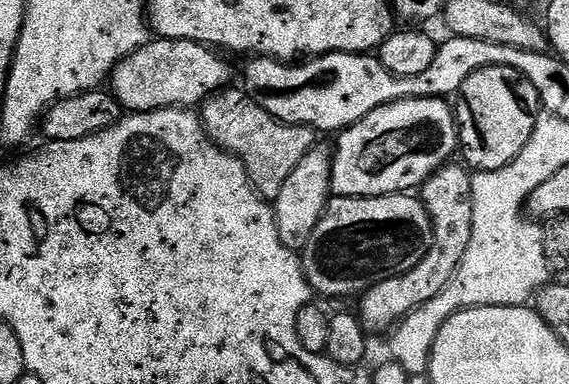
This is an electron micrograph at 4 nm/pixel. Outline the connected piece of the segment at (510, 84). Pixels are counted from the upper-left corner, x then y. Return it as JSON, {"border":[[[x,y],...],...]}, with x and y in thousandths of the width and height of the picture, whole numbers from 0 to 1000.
{"border":[[[851,174],[822,195],[803,245],[803,263],[808,398],[819,406],[817,427],[844,451],[879,445],[879,435],[893,435],[893,424],[921,393],[949,292],[942,227],[900,174]]]}

